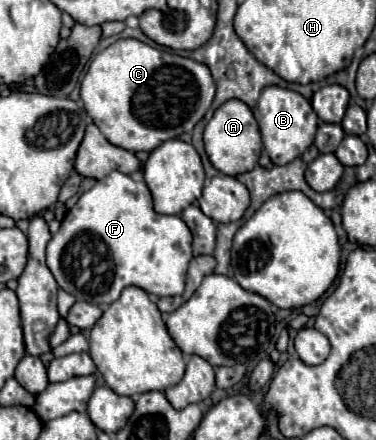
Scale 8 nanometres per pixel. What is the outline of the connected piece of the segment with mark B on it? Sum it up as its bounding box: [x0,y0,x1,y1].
[255,85,319,165]

